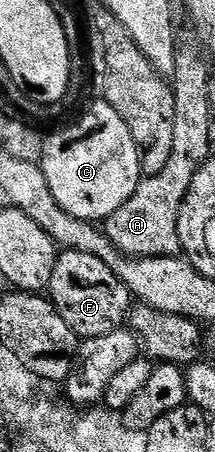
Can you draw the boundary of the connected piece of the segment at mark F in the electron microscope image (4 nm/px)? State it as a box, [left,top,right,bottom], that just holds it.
[47,251,131,342]

